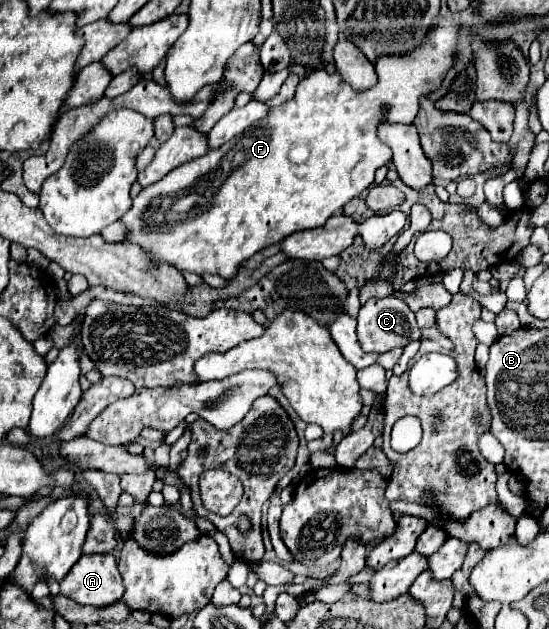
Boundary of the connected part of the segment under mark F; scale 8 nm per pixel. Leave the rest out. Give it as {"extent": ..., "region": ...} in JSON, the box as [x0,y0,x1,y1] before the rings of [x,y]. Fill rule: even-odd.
{"extent":[121,19,461,279],"region":[[[439,19],[415,49],[379,55],[375,61],[375,67],[379,67],[377,85],[369,91],[355,91],[339,73],[327,73],[325,69],[309,73],[299,81],[293,99],[269,109],[269,115],[257,121],[257,125],[251,125],[221,149],[209,151],[189,165],[173,169],[161,181],[141,189],[133,199],[131,211],[121,217],[129,227],[129,243],[141,245],[153,253],[155,261],[167,261],[177,269],[197,275],[207,271],[231,279],[235,269],[253,253],[283,241],[295,231],[325,225],[333,213],[373,183],[379,167],[391,161],[391,149],[377,137],[383,107],[389,109],[387,117],[391,117],[391,121],[403,125],[413,123],[419,111],[419,99],[437,91],[447,71],[453,67],[461,27],[461,21]]]}

